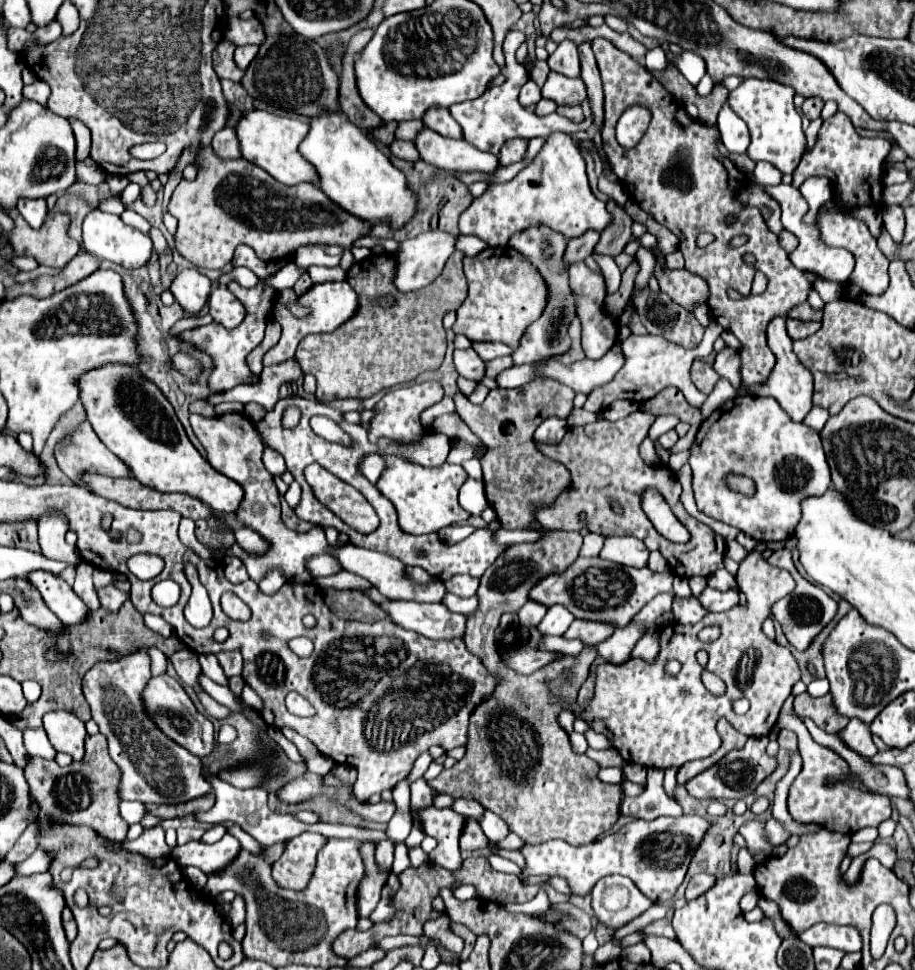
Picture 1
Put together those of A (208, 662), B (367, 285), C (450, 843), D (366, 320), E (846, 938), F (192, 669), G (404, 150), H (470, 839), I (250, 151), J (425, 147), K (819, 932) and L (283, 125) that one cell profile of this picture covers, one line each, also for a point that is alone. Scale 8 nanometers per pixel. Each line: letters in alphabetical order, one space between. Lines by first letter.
A
B D
C
E K
F
G
H
I L
J

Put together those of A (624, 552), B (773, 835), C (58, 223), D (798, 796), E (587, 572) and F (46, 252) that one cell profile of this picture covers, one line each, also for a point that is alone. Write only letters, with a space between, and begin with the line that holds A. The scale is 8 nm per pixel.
A
B
C F
D
E

